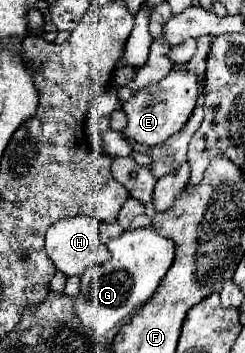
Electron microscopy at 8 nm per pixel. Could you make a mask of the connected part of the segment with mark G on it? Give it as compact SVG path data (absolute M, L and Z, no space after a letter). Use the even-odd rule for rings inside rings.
M134 229L122 233L118 239L112 239L110 253L112 257L106 263L88 269L80 277L80 293L76 295L72 309L80 323L96 335L106 335L156 293L162 277L173 263L174 242L152 229Z

